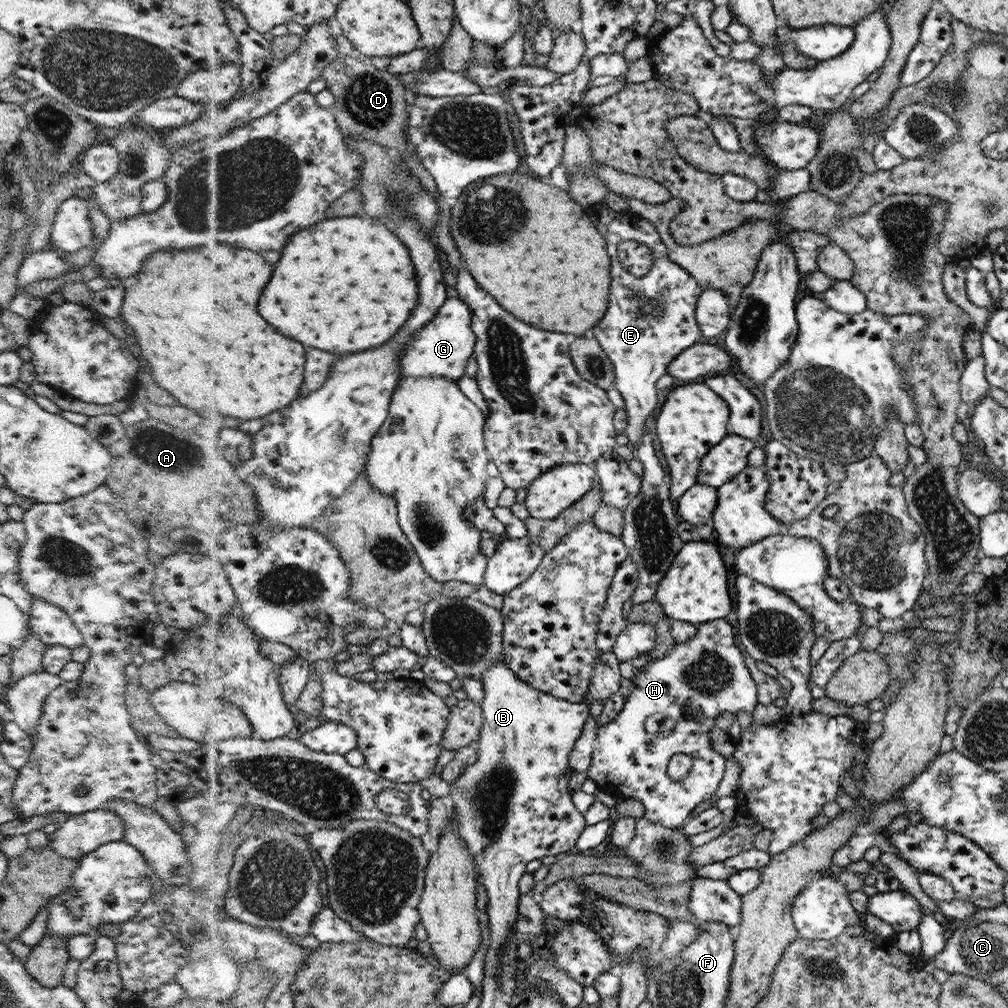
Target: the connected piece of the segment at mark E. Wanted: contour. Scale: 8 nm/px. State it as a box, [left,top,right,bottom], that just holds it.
[592,204,703,451]

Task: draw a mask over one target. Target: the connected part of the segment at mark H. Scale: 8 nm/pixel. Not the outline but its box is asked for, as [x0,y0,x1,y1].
[587,618,758,829]

